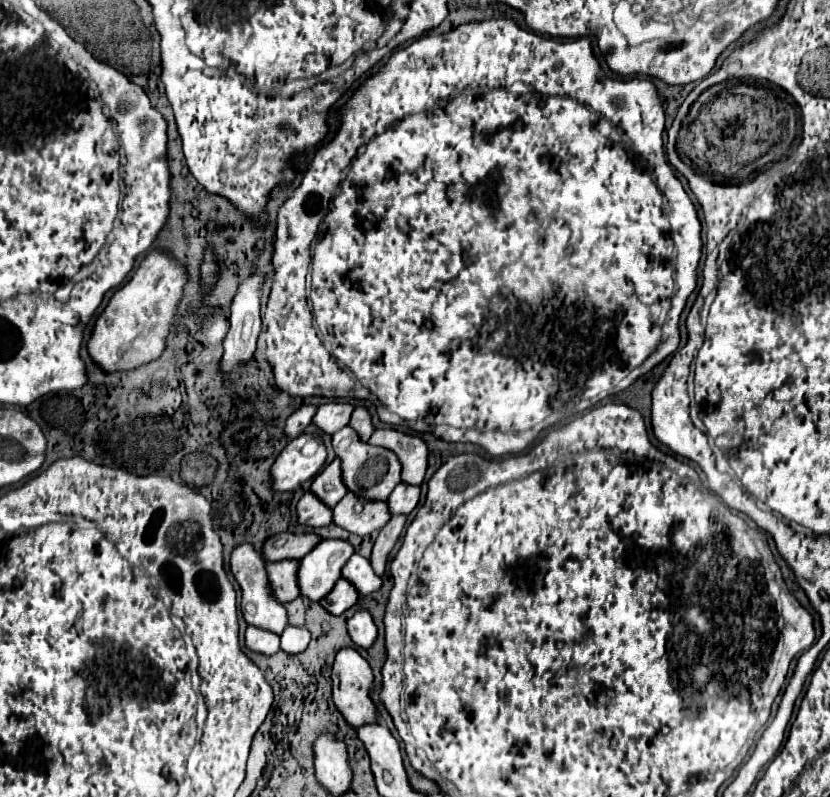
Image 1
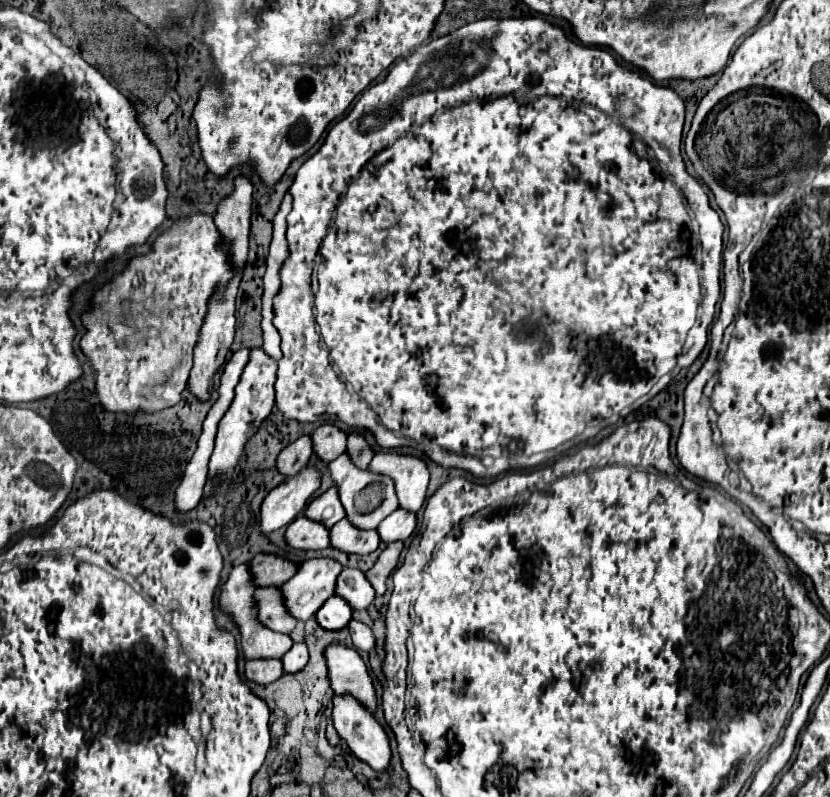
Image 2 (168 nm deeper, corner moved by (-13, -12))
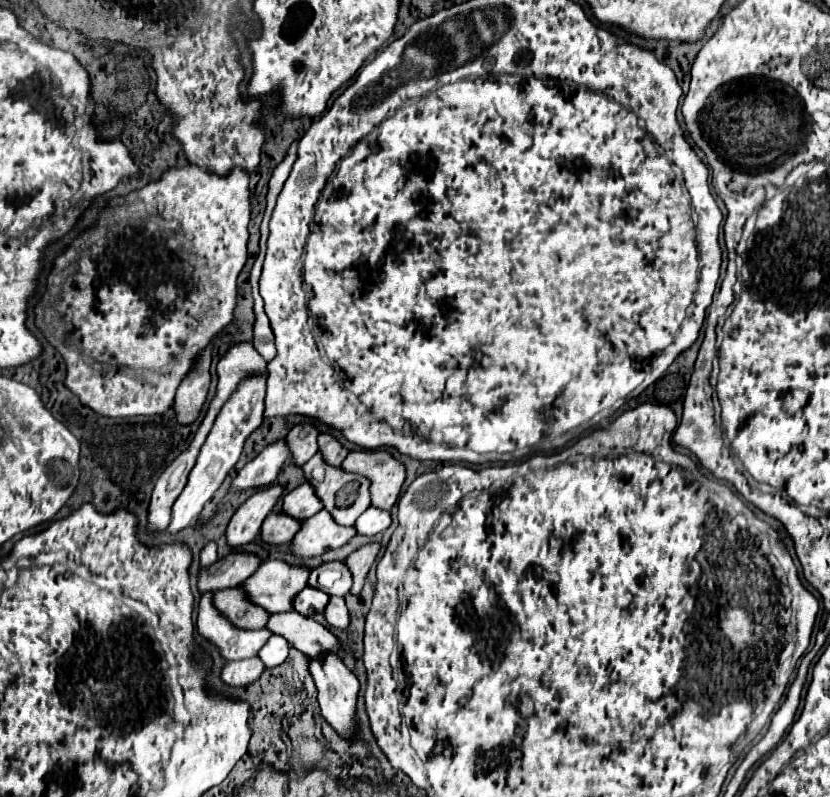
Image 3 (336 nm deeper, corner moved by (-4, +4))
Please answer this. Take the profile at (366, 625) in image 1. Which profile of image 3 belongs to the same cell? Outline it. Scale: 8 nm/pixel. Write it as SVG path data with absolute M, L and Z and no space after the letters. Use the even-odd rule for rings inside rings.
M331 596L327 608L325 608L325 618L331 626L345 630L349 626L349 612L345 606L345 598L341 596Z

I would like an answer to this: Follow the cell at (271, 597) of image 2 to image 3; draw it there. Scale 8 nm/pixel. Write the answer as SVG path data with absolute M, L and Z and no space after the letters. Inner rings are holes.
M241 586L217 590L213 602L225 612L225 616L229 616L229 620L233 620L233 624L237 624L237 628L265 628L271 616L265 608L253 604Z

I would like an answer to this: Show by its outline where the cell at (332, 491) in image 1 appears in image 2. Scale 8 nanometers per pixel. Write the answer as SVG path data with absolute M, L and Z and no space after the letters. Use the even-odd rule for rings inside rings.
M330 488L324 494L316 496L308 504L308 508L304 510L304 516L310 518L310 520L314 520L314 522L324 524L326 528L332 528L338 520L342 520L346 516L346 512L344 512L344 508L340 504L336 488Z

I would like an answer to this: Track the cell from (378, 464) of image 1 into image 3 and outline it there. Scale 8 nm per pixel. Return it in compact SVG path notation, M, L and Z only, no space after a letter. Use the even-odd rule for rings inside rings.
M317 452L305 466L303 466L303 472L307 476L307 480L317 488L317 496L321 496L323 504L325 504L325 510L329 510L333 514L333 518L343 524L343 526L353 526L355 520L371 506L371 494L369 494L369 478L367 476L359 476L359 474L353 474L353 472L345 472L343 468L335 468L335 466L329 466L321 452Z

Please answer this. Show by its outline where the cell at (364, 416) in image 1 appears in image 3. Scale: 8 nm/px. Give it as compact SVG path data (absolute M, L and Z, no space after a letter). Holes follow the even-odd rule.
M325 432L325 434L319 434L319 450L321 450L321 454L325 456L325 462L329 462L329 464L333 464L333 466L341 466L341 462L345 460L345 456L347 456L347 448L333 436L333 434L329 434L329 432Z

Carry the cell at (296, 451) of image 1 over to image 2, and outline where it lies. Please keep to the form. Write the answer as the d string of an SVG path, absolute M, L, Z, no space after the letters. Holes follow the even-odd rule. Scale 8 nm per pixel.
M304 468L298 476L284 480L276 486L262 502L260 510L260 532L268 536L270 532L288 526L300 516L308 498L320 488L320 472L316 468Z

